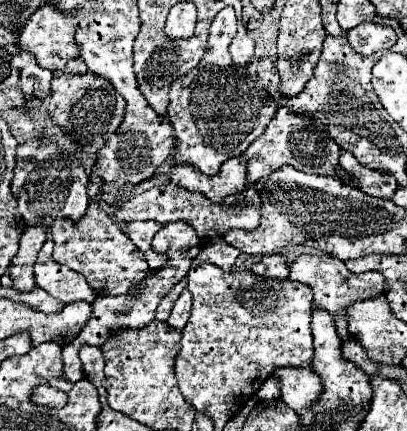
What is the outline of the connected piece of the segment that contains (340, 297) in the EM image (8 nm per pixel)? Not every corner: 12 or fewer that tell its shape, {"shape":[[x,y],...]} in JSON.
{"shape":[[300,256],[288,280],[314,292],[348,340],[346,308],[384,292],[380,272],[352,274],[334,256]]}

